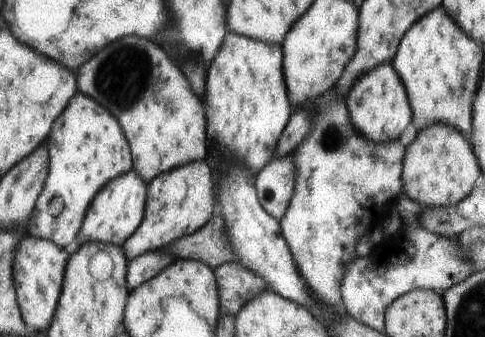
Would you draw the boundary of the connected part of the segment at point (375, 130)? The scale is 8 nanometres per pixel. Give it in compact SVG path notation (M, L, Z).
M381 63L373 67L367 71L367 75L361 75L353 83L351 91L347 93L347 109L356 133L364 135L371 143L391 143L401 139L400 135L411 124L413 115L404 81L401 81L392 63Z

